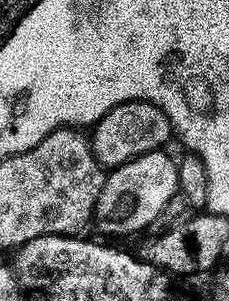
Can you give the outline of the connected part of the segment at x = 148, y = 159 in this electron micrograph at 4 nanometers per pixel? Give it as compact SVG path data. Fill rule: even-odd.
M155 149L138 155L126 163L115 166L105 176L104 186L98 195L95 216L104 221L108 233L117 233L128 237L131 233L140 233L147 225L163 218L166 203L178 192L177 158L171 157L164 149Z

